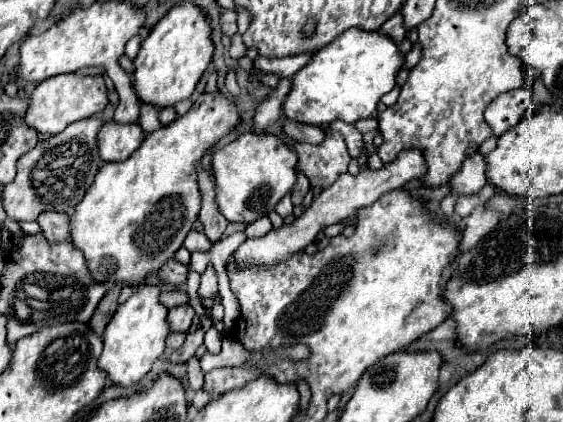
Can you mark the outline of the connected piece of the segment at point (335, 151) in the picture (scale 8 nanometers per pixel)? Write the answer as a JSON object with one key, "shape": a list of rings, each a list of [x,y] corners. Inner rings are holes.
{"shape":[[[326,128],[324,144],[296,144],[294,150],[298,154],[298,170],[310,178],[312,186],[320,188],[332,186],[332,180],[344,174],[350,162],[344,138],[330,128]]]}

